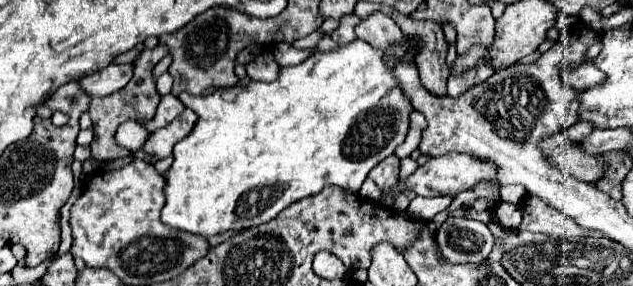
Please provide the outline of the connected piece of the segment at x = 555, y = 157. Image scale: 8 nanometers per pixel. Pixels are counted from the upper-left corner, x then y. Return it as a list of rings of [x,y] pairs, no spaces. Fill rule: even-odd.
[[[562,131],[542,137],[540,149],[554,167],[576,173],[576,177],[582,181],[596,181],[604,173],[602,161],[598,161],[594,155],[584,153],[582,147],[572,143]]]

